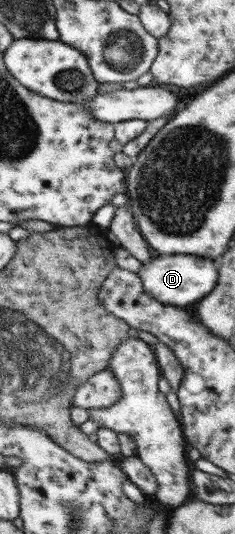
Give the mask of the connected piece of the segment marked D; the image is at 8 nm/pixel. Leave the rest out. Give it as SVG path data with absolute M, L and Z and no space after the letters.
M154 255L151 261L141 264L137 275L141 280L143 293L163 305L183 307L196 304L215 288L217 271L213 267L213 261L209 259L201 259L195 255Z

